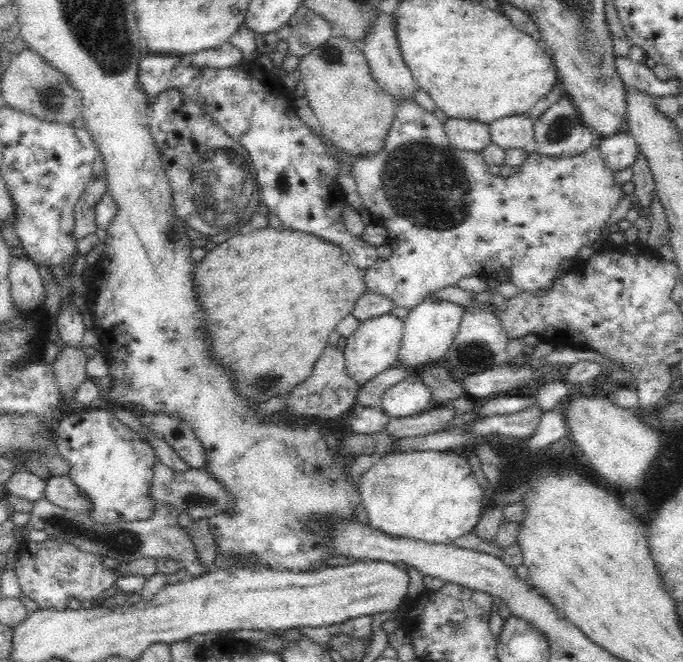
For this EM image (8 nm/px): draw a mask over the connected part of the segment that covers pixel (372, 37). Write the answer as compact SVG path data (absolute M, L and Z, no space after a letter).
M377 9L377 20L372 26L370 35L361 43L366 61L375 81L382 87L384 92L390 94L396 100L413 100L416 86L413 74L406 67L398 42L398 31L396 31L396 19L393 14L387 14Z

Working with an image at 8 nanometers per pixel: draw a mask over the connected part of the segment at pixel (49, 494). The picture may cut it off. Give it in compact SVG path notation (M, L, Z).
M53 476L46 479L44 498L62 509L70 509L84 514L88 514L92 510L90 499L67 476Z

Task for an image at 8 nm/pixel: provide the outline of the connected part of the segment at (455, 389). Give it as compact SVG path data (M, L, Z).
M432 362L420 366L416 376L418 376L418 380L421 380L430 389L433 402L445 406L448 405L450 400L466 395L463 392L461 383L455 382L442 366L436 366L436 364L430 366L430 364Z

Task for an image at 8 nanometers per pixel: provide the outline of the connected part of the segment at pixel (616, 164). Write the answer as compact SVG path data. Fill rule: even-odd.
M622 130L617 134L604 137L599 146L605 166L619 175L624 169L635 163L639 147L629 131Z

